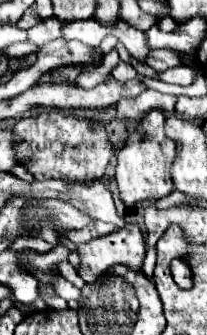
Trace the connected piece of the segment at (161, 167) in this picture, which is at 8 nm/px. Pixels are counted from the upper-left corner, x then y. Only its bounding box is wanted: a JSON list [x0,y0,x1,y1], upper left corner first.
[116,111,176,205]

